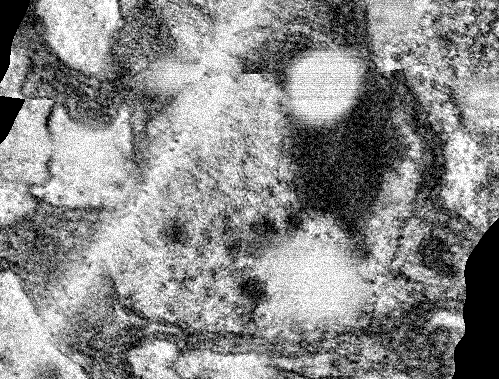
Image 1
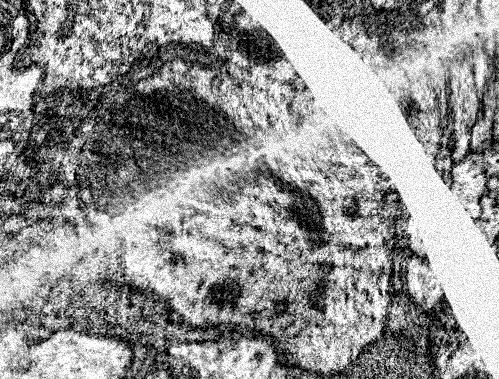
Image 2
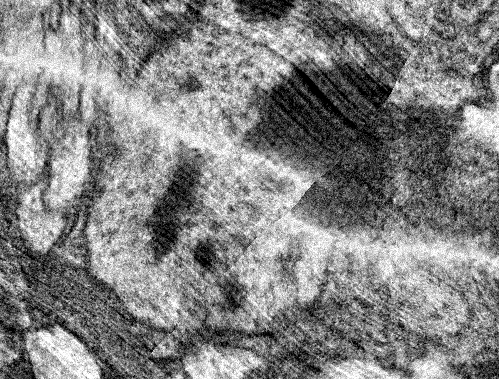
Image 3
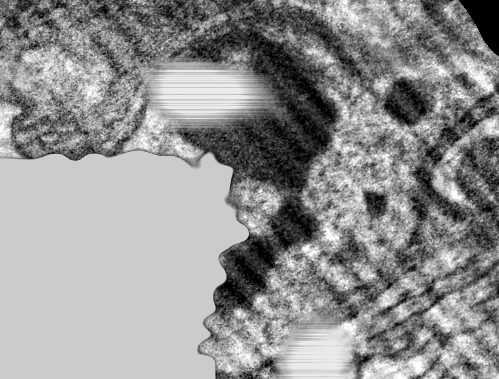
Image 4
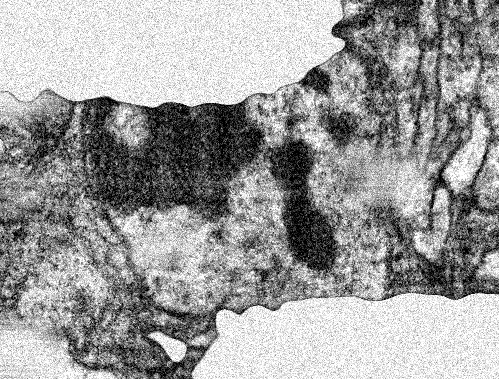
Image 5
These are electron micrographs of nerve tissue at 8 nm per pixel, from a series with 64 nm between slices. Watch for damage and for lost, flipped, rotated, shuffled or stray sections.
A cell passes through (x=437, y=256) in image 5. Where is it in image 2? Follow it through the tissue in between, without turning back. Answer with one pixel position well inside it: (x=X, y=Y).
(x=427, y=283)

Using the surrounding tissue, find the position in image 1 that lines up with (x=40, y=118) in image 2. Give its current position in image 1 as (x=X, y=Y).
(x=357, y=3)

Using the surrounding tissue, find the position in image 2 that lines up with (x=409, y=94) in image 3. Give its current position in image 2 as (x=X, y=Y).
(x=95, y=62)

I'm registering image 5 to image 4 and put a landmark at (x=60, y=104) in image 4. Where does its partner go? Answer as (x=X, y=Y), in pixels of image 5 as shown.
(x=82, y=310)

